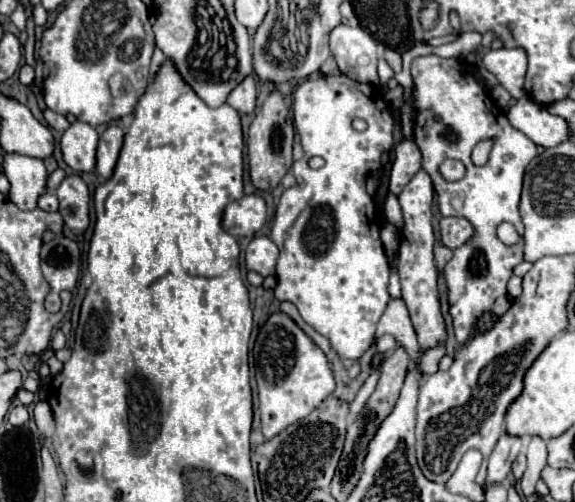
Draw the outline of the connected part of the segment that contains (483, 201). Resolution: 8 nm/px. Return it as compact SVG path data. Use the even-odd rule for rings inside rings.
M425 55L417 57L411 65L411 75L415 83L413 91L413 105L415 105L415 121L413 121L413 139L421 151L423 157L423 169L431 175L439 175L439 165L445 159L459 159L467 167L467 175L461 181L447 183L445 179L433 179L435 191L437 191L437 203L439 211L443 217L455 215L471 221L475 233L473 237L457 247L453 251L451 261L445 265L445 279L447 279L447 289L449 289L449 313L453 317L453 327L455 327L455 337L459 343L465 343L467 337L473 331L475 321L483 315L483 311L491 309L493 301L501 295L507 295L507 283L513 275L513 269L519 261L523 261L523 239L515 245L505 245L497 237L497 225L503 221L509 221L515 225L517 233L523 237L523 223L519 217L519 197L521 197L521 185L523 185L523 175L527 163L537 155L537 145L523 135L519 129L515 129L505 115L501 115L491 101L491 97L485 93L483 85L463 69L461 59L443 59L439 55ZM493 137L493 149L489 153L489 161L483 167L475 167L471 161L471 151L481 139L491 139Z

